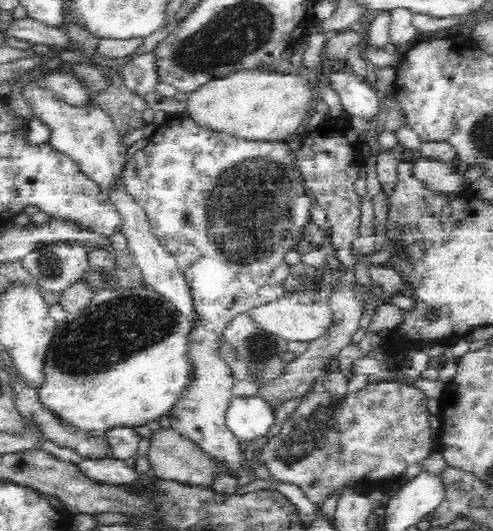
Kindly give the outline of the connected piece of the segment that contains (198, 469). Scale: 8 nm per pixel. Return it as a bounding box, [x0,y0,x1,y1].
[146,426,217,488]

